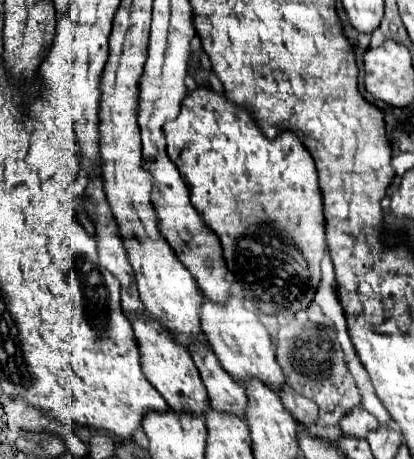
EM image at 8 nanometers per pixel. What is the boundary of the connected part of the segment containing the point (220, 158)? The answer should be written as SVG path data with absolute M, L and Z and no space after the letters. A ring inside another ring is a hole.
M197 86L187 92L179 116L163 124L163 134L167 140L167 154L177 164L189 188L191 204L219 236L227 268L235 280L241 282L243 296L253 300L265 314L277 314L279 310L295 314L305 308L315 296L313 288L317 290L321 282L319 264L327 244L317 168L301 140L289 130L269 140L245 106L233 104L223 92L211 86Z

